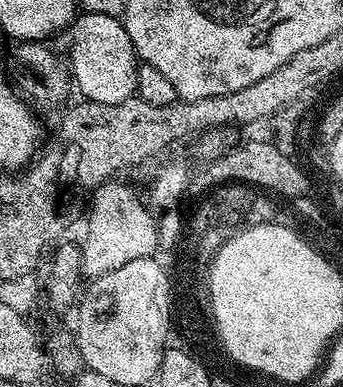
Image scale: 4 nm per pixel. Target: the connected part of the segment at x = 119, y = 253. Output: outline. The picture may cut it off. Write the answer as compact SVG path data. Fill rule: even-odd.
M112 180L103 186L98 186L95 193L89 199L89 214L91 210L91 231L87 234L87 243L82 243L83 251L83 277L90 280L105 276L105 272L113 272L113 268L122 268L129 264L129 260L141 260L150 258L159 246L158 228L156 221L151 215L148 203L131 186L119 182L123 180Z

